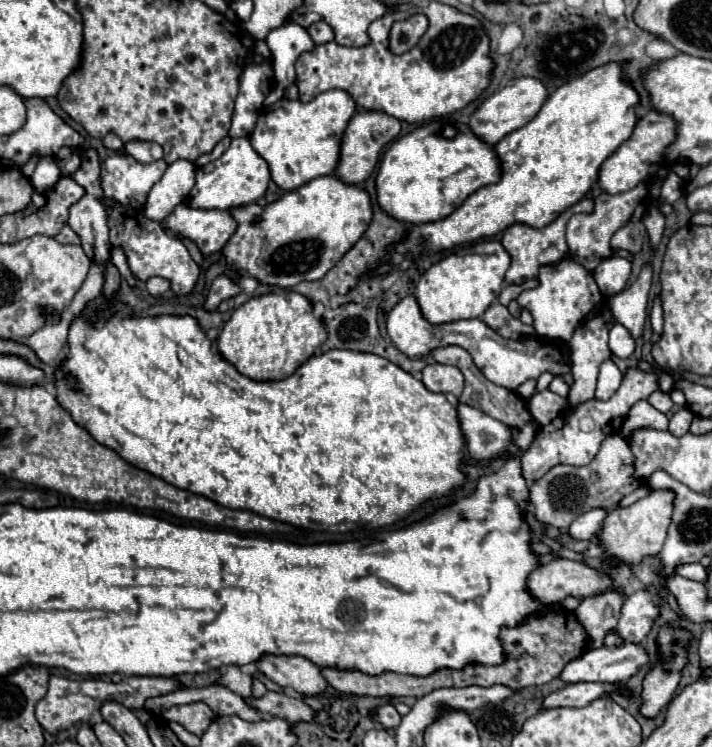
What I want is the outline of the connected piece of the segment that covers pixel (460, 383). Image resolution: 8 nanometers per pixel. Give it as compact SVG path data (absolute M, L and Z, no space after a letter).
M432 363L422 371L422 383L434 393L452 393L460 397L464 389L464 375L452 365Z

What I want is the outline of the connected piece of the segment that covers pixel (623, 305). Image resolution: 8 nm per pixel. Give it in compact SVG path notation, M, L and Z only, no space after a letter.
M646 263L628 291L620 291L608 297L612 317L616 319L616 323L622 323L632 333L632 337L640 337L642 333L646 321L650 283L652 283L652 265Z

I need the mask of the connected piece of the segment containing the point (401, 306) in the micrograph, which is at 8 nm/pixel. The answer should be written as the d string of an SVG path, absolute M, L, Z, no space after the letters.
M408 295L402 299L388 315L386 319L386 331L396 345L396 349L410 359L422 359L428 357L434 349L446 347L446 345L458 345L466 349L478 369L484 373L484 377L496 385L502 385L506 389L518 389L524 381L528 379L538 379L544 371L552 371L558 377L566 379L566 383L572 383L570 375L570 351L566 355L566 345L558 341L546 341L540 337L526 337L520 341L512 339L502 339L494 329L490 329L484 321L480 319L466 319L466 321L454 321L454 323L444 323L444 325L432 325L428 323L420 307L414 299L414 295Z

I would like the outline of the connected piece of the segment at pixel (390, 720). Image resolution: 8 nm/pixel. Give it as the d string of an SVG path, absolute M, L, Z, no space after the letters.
M380 705L380 707L376 707L374 709L374 719L378 723L382 723L386 729L392 729L392 727L400 725L400 715L398 715L398 711L392 705Z

